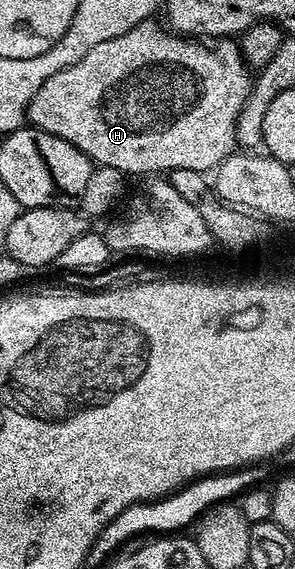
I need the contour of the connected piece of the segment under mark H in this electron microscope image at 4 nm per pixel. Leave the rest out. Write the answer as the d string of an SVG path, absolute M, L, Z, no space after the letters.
M152 18L143 20L141 24L126 30L126 34L118 34L118 38L98 42L98 46L85 52L82 58L78 58L78 62L74 62L74 66L66 66L66 70L58 70L58 74L46 78L46 82L42 82L42 86L38 86L38 94L34 94L34 98L28 104L27 123L31 127L41 128L46 134L54 134L58 138L78 146L78 150L82 150L82 154L86 154L92 159L93 165L113 167L114 170L123 172L129 177L140 176L139 178L144 178L149 174L170 174L179 168L198 170L208 174L219 168L220 163L227 156L233 155L234 149L237 147L236 123L238 122L238 114L252 89L253 73L241 59L240 45L235 39L216 38L211 42L205 42L200 38L179 35L169 30L163 23L160 23L161 25L155 24L154 21L155 19Z

